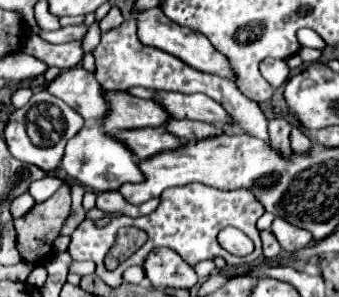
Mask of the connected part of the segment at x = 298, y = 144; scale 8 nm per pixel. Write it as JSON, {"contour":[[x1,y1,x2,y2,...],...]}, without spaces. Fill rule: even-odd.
{"contour":[[293,127,293,149,301,153,309,153,313,149,313,141,297,127]]}

